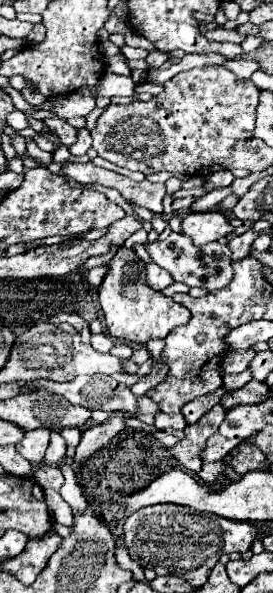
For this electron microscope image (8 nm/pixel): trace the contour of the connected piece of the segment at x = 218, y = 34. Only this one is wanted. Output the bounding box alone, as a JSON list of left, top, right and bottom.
[206,27,246,43]

